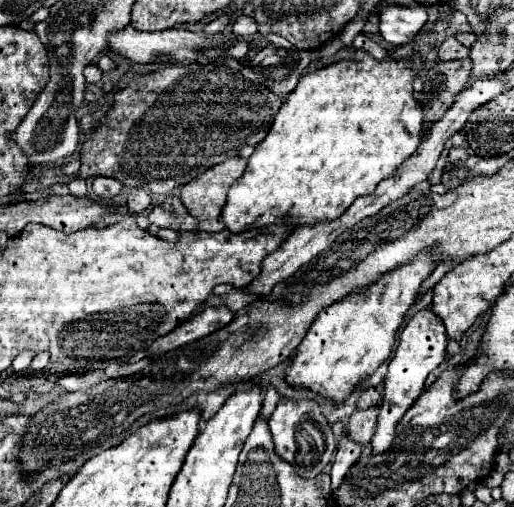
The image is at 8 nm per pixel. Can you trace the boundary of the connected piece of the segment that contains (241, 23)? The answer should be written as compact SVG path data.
M240 16L232 24L232 32L238 34L238 36L252 36L256 32L256 22L250 16Z

